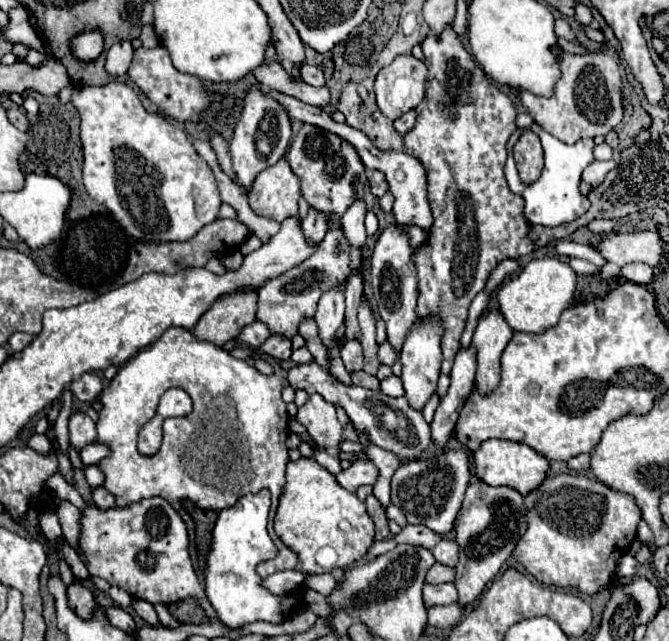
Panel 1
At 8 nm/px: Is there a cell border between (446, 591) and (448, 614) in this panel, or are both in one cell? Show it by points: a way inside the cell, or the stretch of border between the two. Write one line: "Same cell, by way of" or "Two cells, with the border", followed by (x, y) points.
Two cells, with the border (426, 607), (437, 605), (452, 605), (453, 603), (457, 602)

